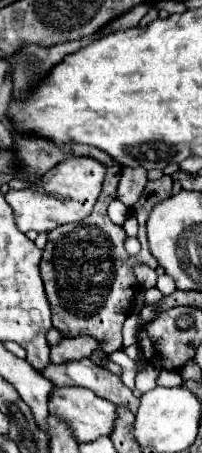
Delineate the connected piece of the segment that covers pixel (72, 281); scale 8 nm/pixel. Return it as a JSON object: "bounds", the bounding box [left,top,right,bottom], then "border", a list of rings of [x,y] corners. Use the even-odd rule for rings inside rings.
{"bounds":[40,164,174,352],"border":[[[114,164],[106,170],[106,180],[100,194],[100,228],[78,228],[78,224],[64,224],[54,228],[48,234],[48,244],[44,248],[44,256],[40,262],[40,272],[46,288],[46,296],[52,308],[52,326],[64,336],[82,336],[88,334],[96,340],[104,342],[104,352],[114,352],[122,346],[122,324],[126,320],[126,308],[128,316],[132,314],[132,300],[138,294],[140,286],[136,286],[136,276],[132,272],[132,266],[138,262],[146,262],[152,268],[158,266],[156,258],[148,250],[146,222],[152,208],[157,202],[171,196],[174,181],[168,175],[163,175],[157,180],[148,181],[140,200],[134,206],[134,214],[140,222],[138,240],[141,244],[141,256],[130,256],[124,248],[126,234],[122,234],[122,228],[112,224],[106,208],[116,198],[116,186],[122,174],[122,166]],[[106,230],[108,232],[102,232]],[[148,251],[147,256],[143,252]]]}

